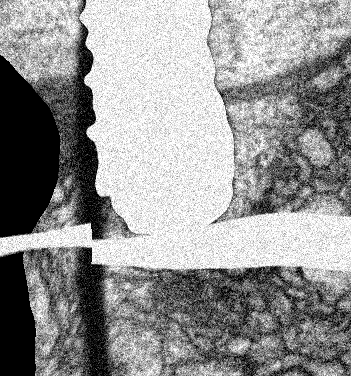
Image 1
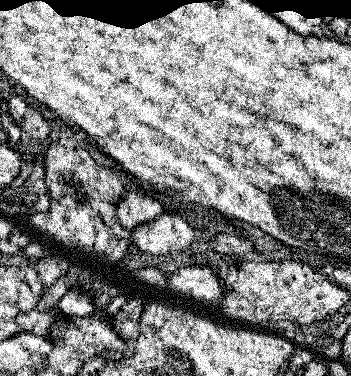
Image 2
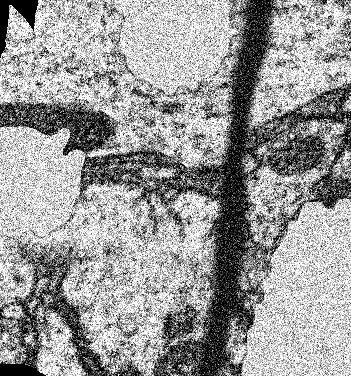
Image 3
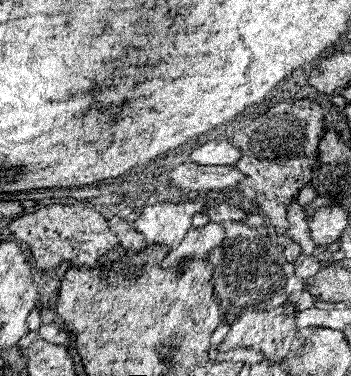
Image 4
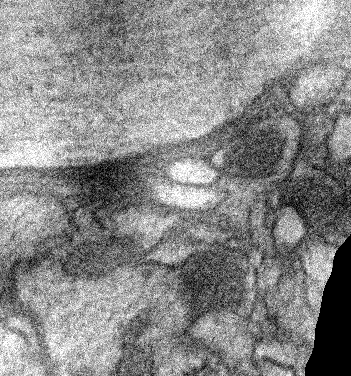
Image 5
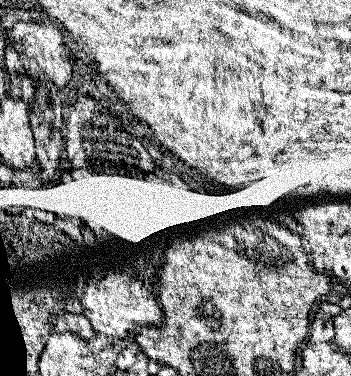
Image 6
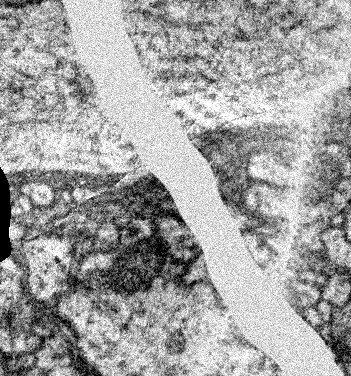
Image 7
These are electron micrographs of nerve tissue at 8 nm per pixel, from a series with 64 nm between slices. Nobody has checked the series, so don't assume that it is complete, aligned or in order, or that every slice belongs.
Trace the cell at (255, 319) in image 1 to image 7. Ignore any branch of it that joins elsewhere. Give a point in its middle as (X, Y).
(337, 291)

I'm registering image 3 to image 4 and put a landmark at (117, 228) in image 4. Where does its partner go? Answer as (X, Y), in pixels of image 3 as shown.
(155, 203)

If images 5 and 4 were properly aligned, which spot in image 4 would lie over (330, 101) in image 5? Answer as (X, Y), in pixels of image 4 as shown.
(349, 83)

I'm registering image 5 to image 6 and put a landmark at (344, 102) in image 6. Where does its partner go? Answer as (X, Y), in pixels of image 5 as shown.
(28, 88)

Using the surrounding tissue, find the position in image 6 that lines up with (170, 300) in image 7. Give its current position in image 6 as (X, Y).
(210, 254)

